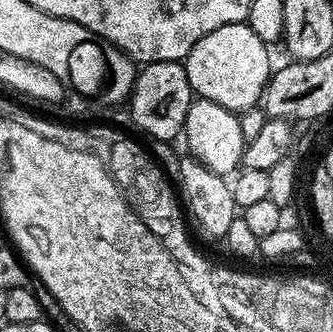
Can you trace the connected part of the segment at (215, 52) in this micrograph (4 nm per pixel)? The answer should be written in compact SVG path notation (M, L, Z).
M247 22L222 25L222 29L206 33L202 41L193 45L183 65L192 90L199 98L241 113L257 106L264 98L264 88L274 70L274 63L268 60L268 51L269 44L262 42Z

